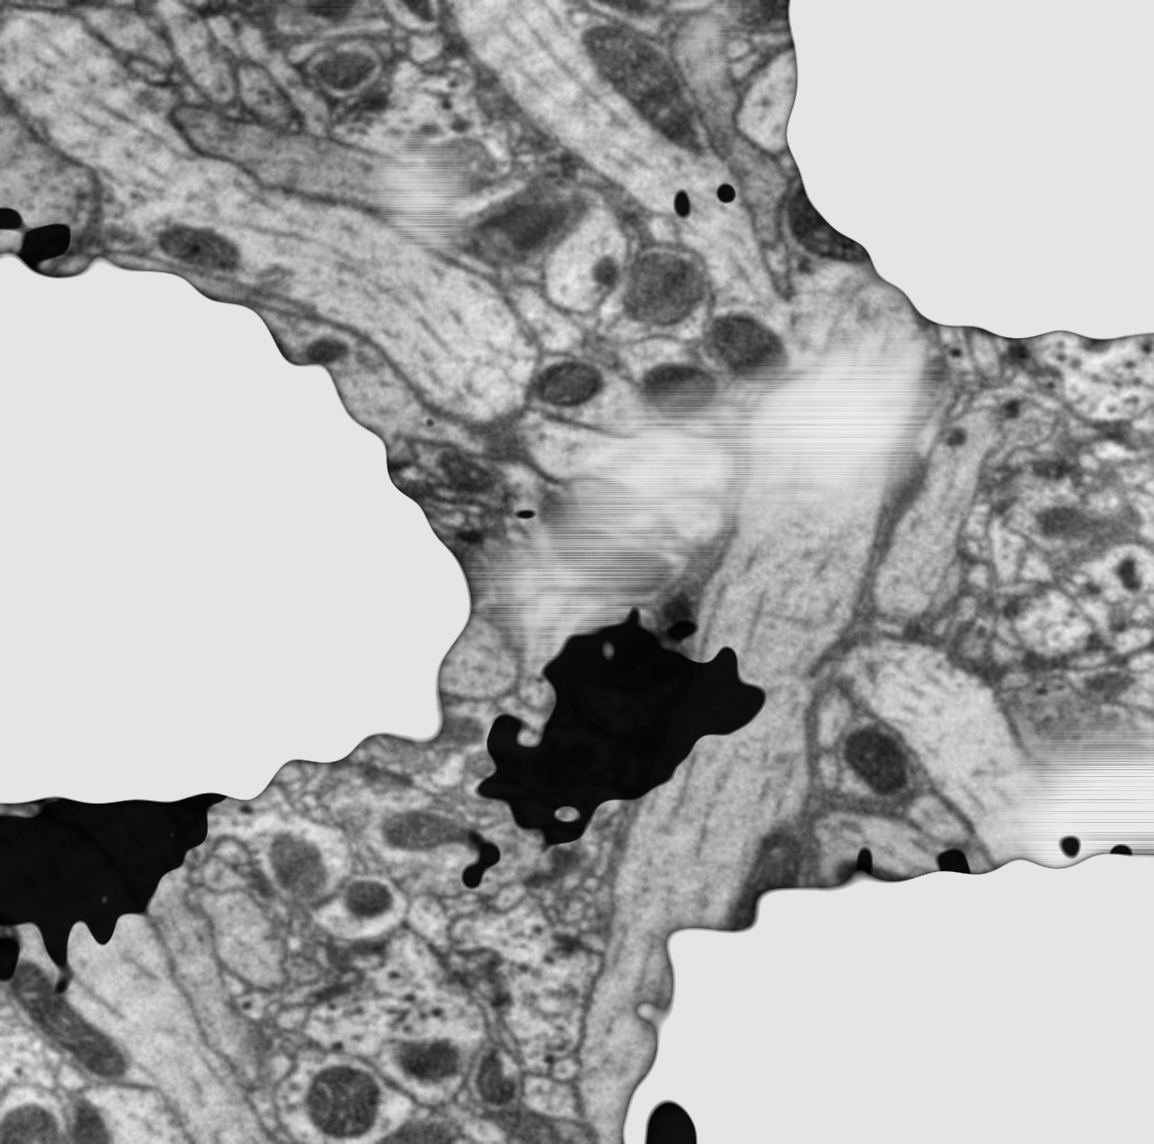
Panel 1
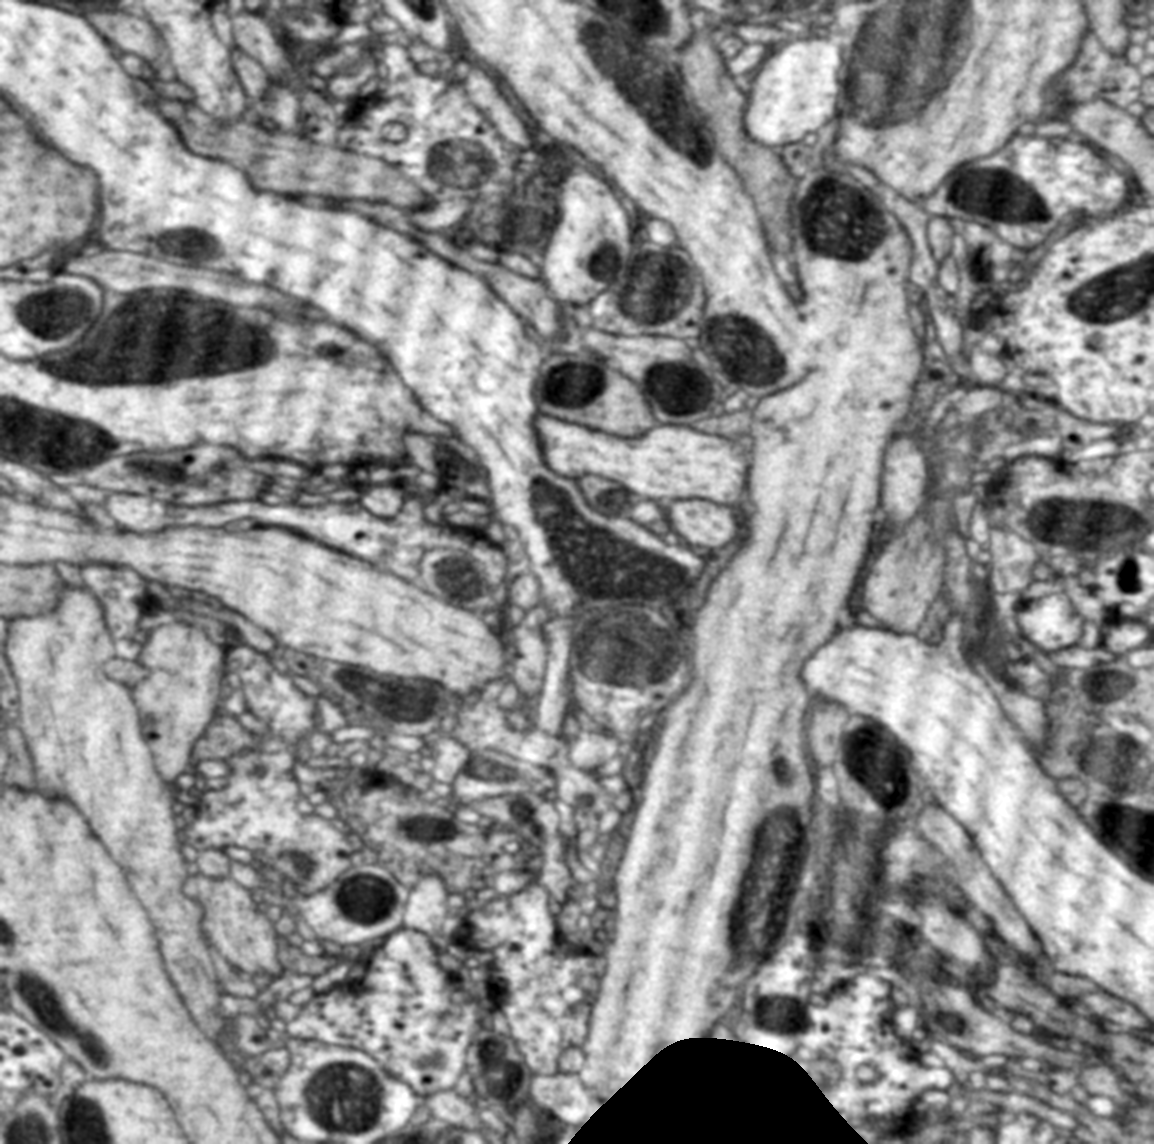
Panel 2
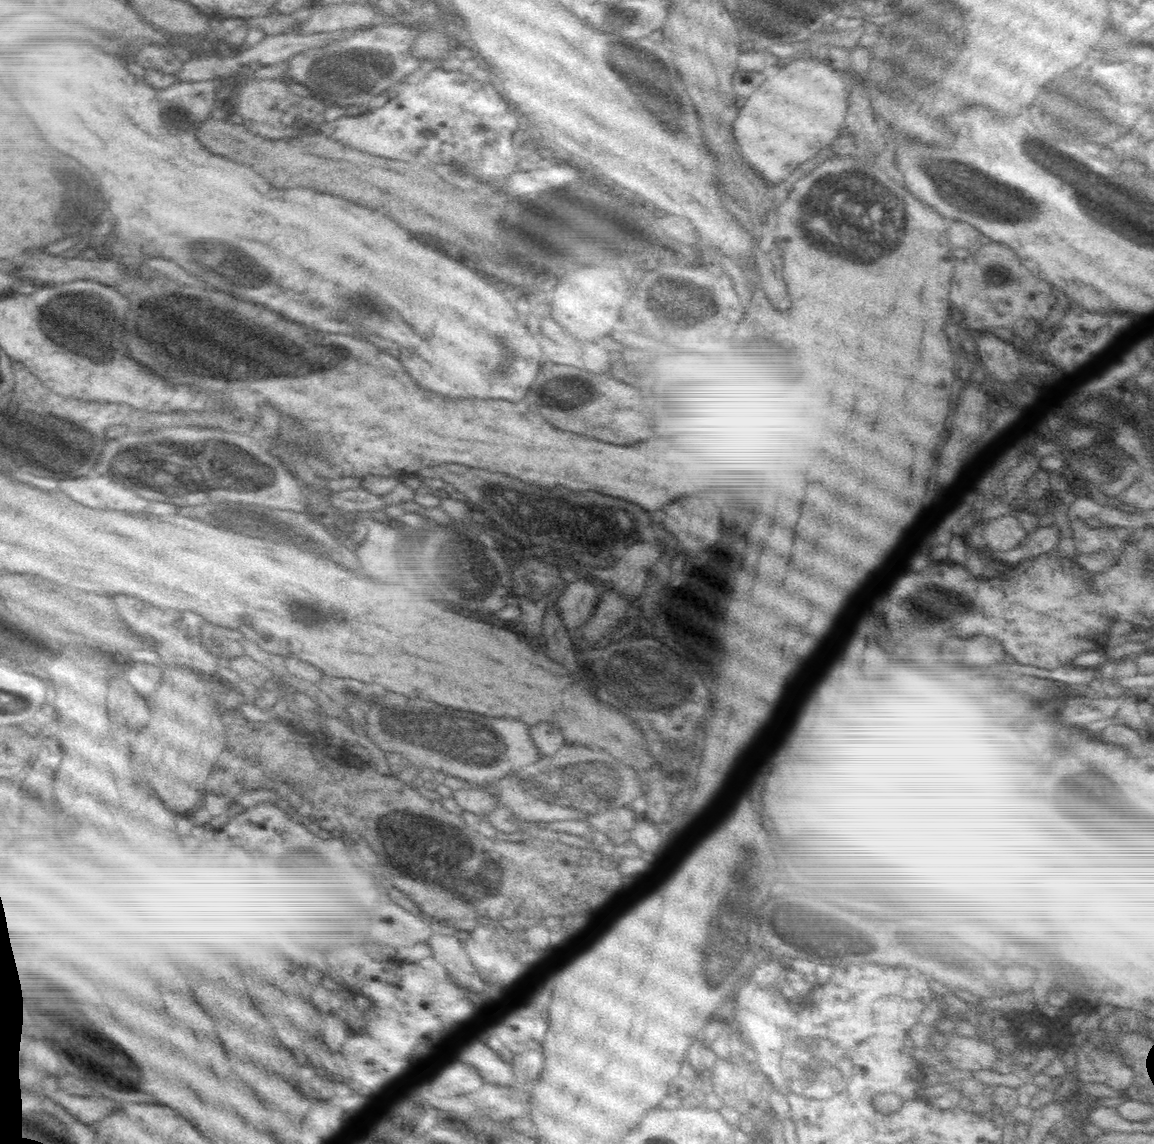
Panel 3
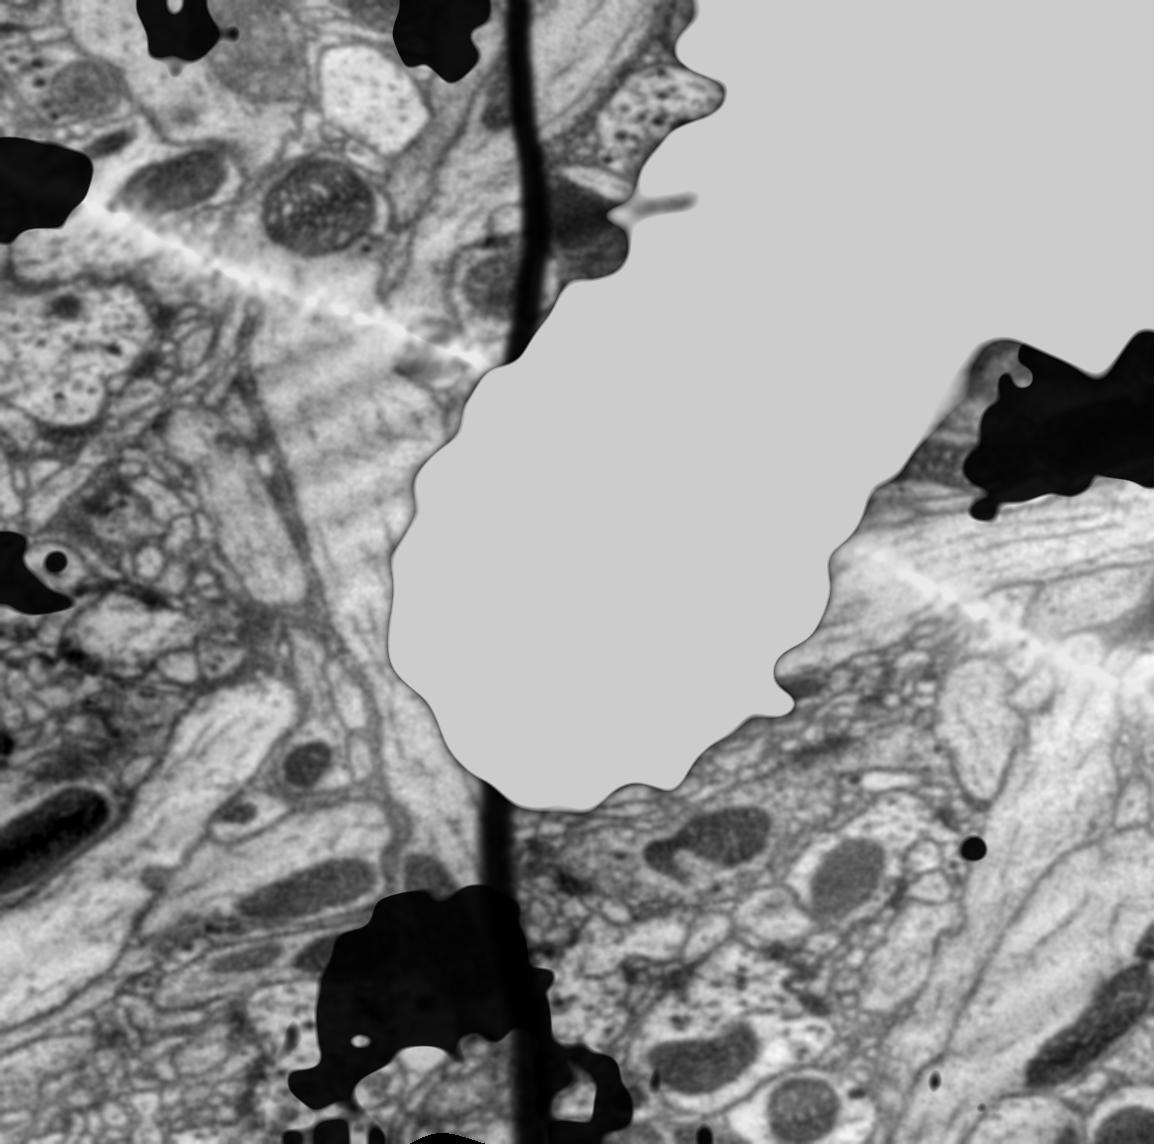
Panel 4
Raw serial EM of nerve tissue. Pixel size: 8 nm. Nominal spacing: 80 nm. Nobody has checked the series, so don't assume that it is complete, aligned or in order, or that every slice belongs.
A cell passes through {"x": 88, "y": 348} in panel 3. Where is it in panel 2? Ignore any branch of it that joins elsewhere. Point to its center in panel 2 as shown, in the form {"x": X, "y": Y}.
{"x": 23, "y": 320}

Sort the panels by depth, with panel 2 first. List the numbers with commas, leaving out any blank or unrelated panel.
2, 1, 4, 3

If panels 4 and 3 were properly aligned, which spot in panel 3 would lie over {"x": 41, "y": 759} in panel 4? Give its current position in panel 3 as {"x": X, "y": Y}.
{"x": 1123, "y": 746}

